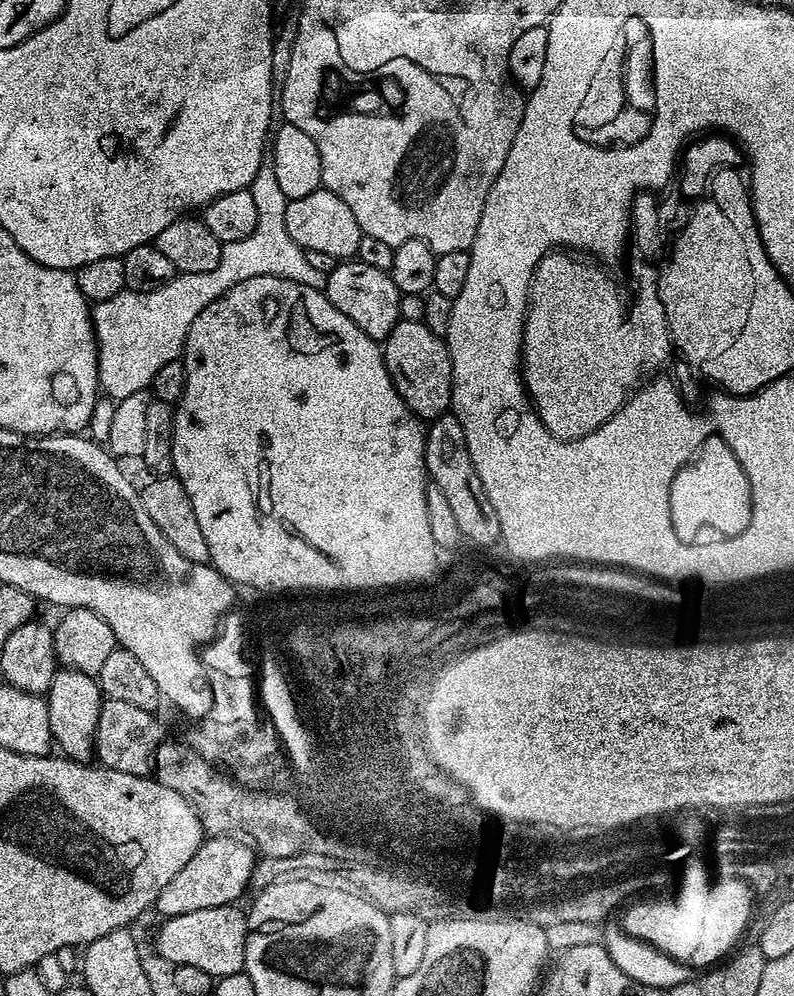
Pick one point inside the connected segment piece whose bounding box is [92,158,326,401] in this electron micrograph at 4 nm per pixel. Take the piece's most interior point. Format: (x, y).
(136, 332)

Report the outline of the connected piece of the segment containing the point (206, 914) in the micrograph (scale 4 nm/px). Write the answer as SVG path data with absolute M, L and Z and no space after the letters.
M231 904L218 906L212 909L202 909L191 911L190 914L178 914L177 917L170 917L163 921L164 925L156 932L156 952L164 960L169 960L169 965L189 964L190 966L198 966L201 970L206 970L206 974L210 974L214 978L224 977L226 975L236 975L244 970L244 955L246 954L246 938L248 937L248 917L243 911L239 912L239 907Z

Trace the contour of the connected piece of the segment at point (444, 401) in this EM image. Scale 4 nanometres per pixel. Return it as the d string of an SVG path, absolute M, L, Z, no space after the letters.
M400 319L387 340L383 341L382 351L386 370L398 394L406 402L408 409L420 417L421 421L431 422L451 409L452 359L445 337L431 332L423 320L406 322Z

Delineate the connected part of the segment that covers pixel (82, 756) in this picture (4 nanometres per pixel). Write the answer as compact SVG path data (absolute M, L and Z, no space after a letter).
M61 667L54 674L54 682L50 682L46 699L55 747L69 760L91 761L96 750L96 727L102 703L97 677L87 676L73 668Z

